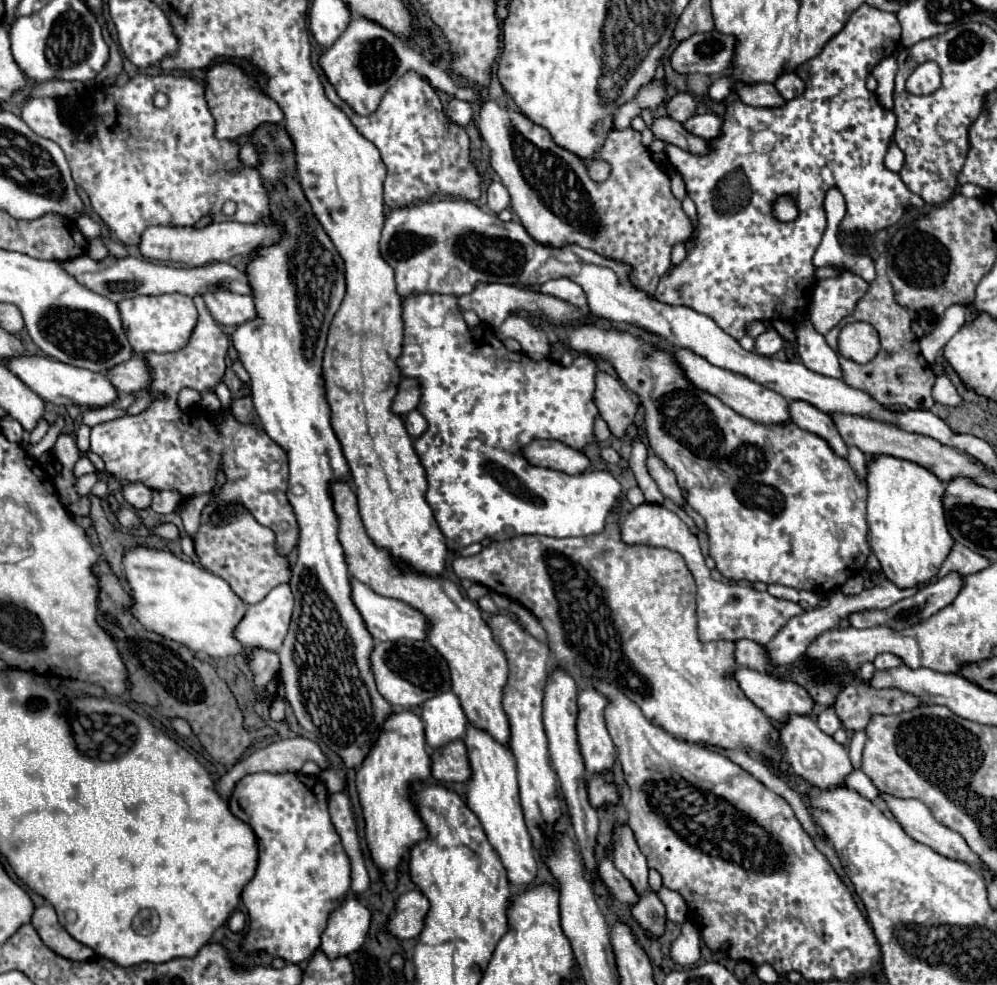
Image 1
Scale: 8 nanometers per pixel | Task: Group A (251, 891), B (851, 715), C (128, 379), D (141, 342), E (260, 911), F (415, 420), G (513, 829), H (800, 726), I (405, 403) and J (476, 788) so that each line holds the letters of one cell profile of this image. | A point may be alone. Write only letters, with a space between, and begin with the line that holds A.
A E
B
C
D
F
G J
H
I

